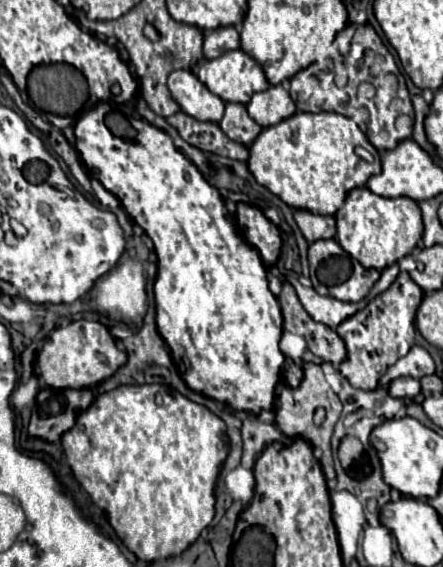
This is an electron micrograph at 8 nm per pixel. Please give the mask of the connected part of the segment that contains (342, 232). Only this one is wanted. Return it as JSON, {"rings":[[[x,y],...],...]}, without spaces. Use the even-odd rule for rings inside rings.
{"rings":[[[368,187],[352,189],[344,201],[344,205],[336,211],[336,241],[340,247],[360,261],[364,267],[374,267],[382,271],[384,267],[390,267],[398,259],[410,255],[418,241],[422,239],[422,215],[418,209],[418,203],[408,197],[396,197],[386,199],[380,195],[374,195]]]}

